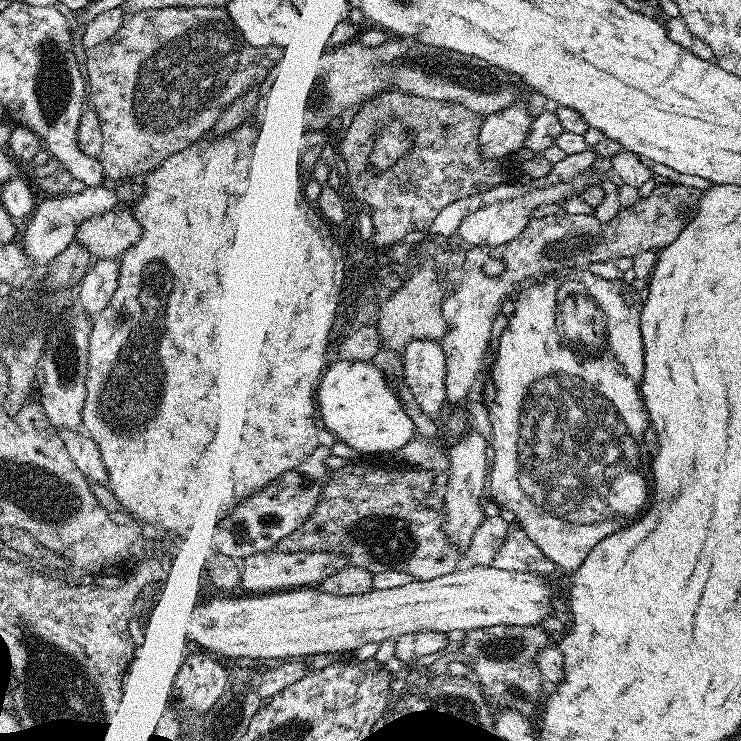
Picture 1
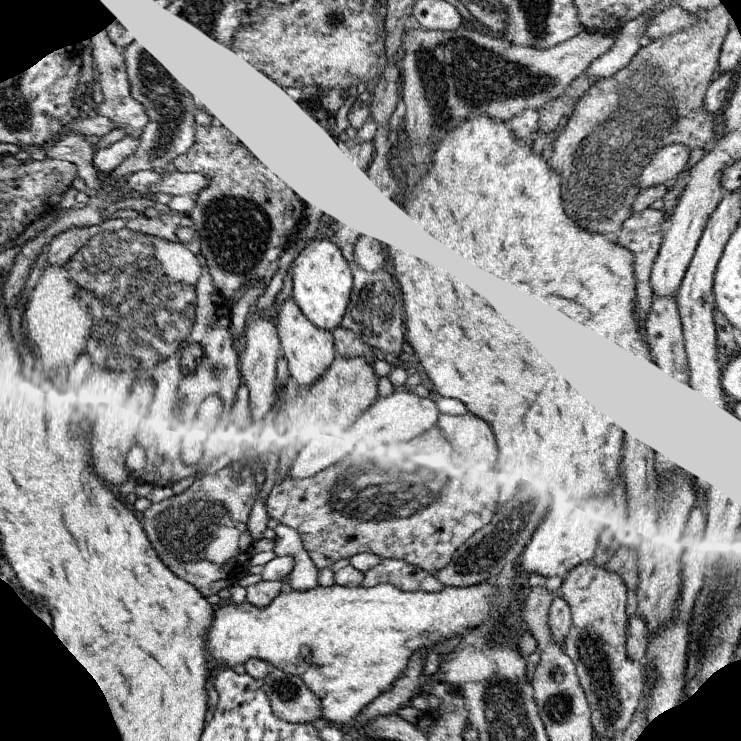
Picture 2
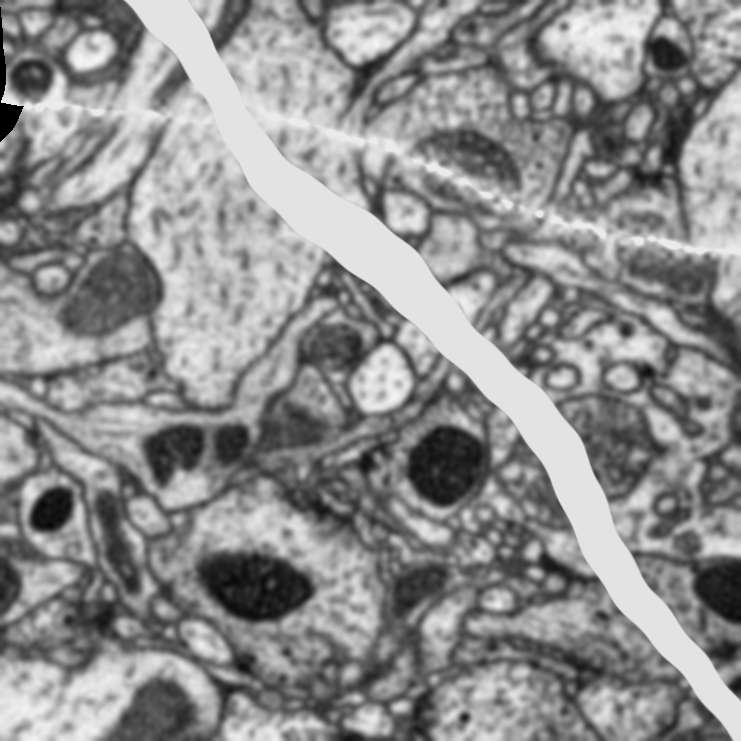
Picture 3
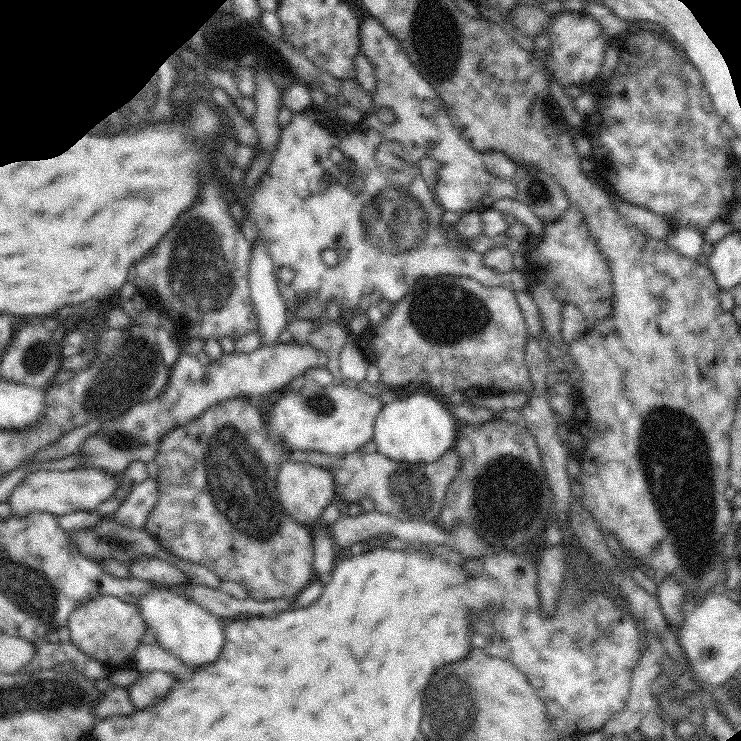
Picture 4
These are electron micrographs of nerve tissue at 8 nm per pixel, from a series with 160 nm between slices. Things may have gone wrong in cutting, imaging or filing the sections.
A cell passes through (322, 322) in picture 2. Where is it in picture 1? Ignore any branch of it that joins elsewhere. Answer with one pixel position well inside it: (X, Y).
(361, 410)

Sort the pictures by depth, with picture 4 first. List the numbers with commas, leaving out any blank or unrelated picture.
4, 3, 2, 1

